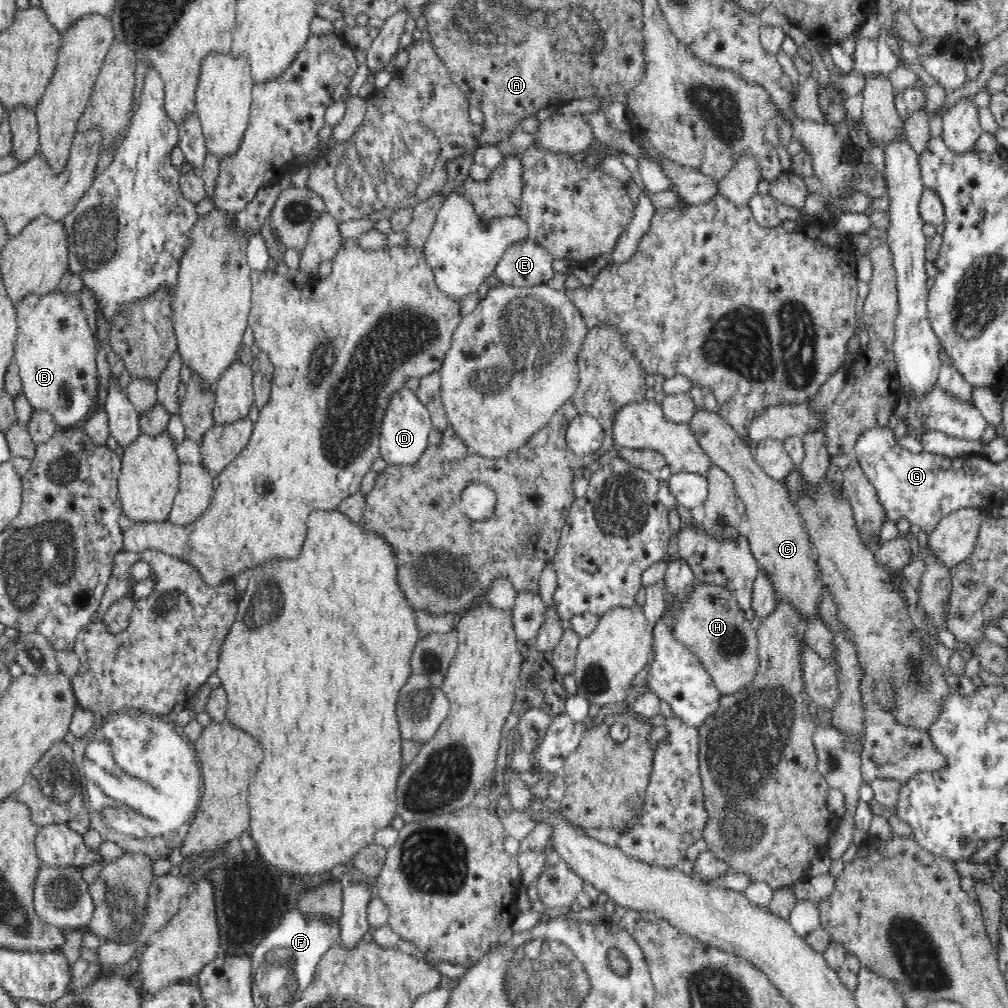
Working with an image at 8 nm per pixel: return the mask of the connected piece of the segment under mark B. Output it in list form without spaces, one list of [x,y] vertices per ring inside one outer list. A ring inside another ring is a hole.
[[[56,288],[46,294],[24,294],[15,307],[18,328],[13,360],[18,365],[23,394],[34,410],[51,412],[58,428],[76,428],[78,422],[88,420],[90,412],[98,408],[98,401],[102,399],[96,371],[96,343],[79,296]]]

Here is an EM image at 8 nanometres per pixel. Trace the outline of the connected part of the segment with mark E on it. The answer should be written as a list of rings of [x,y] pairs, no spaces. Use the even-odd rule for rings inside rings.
[[[531,239],[516,242],[498,261],[493,274],[504,285],[544,285],[554,276],[551,254]]]

